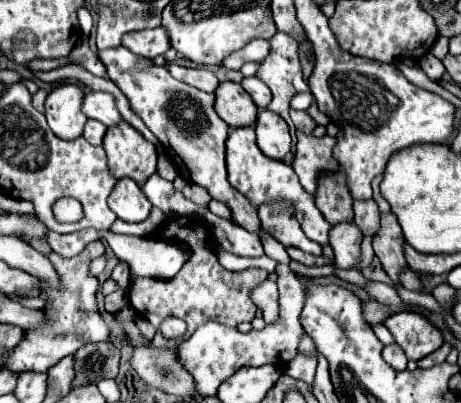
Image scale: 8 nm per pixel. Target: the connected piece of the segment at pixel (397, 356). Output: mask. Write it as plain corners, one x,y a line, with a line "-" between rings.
389,345
383,349
383,359
387,365
391,365
395,371
407,369
407,357
399,345

